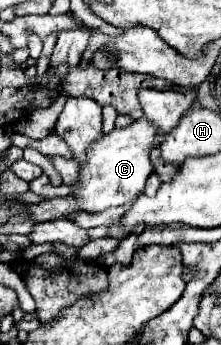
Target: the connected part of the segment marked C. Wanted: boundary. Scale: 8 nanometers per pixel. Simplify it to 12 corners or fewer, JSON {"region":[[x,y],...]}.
{"region":[[143,118],[91,142],[71,198],[123,206],[153,172],[161,138]]}

